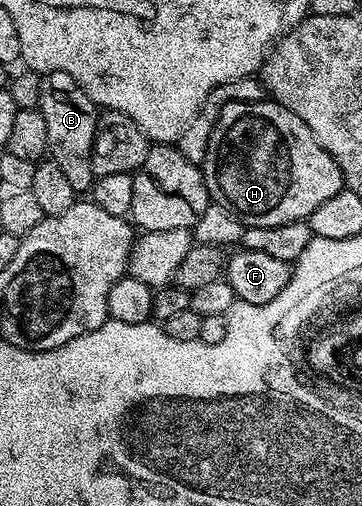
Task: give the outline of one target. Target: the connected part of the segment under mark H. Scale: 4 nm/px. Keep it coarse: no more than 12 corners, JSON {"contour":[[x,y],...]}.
{"contour":[[272,98],[223,106],[203,171],[245,228],[308,221],[345,188]]}

